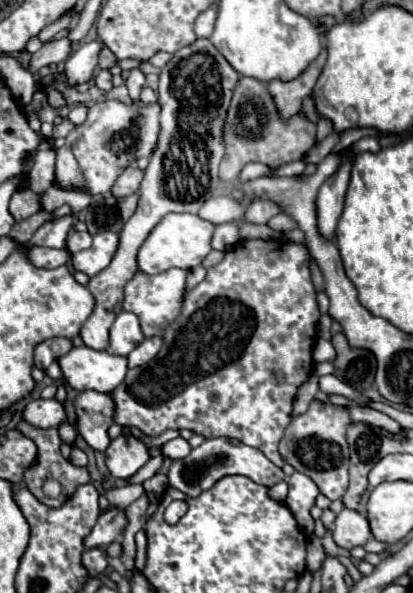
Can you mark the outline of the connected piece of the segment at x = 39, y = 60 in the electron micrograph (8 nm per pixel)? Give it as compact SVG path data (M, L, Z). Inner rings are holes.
M68 37L64 39L52 39L48 43L42 45L42 49L38 53L32 55L32 63L30 63L30 71L36 73L40 71L42 67L46 65L52 65L52 63L60 63L60 61L66 61L66 57L72 53L72 43Z

